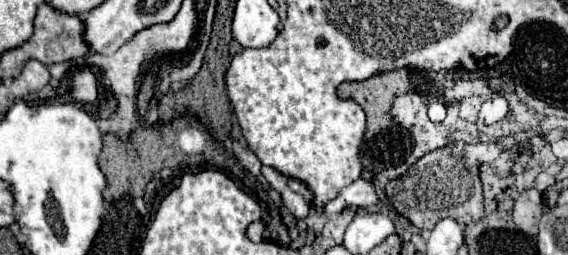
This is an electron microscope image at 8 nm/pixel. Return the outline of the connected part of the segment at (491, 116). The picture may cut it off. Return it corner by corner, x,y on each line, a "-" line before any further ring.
495,96
493,100
483,102
479,110
479,122
481,124
495,124
507,114
507,100
503,96

